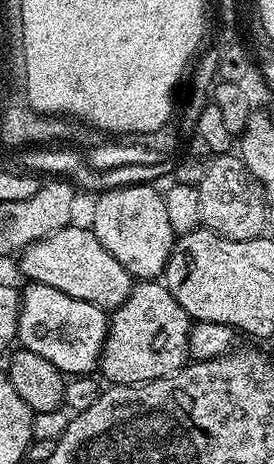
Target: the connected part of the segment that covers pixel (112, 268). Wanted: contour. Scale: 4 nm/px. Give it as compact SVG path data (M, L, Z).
M69 226L58 230L38 242L34 242L29 248L25 248L18 256L20 272L25 276L25 281L42 286L54 286L54 290L62 290L62 294L70 294L70 298L90 302L105 310L115 310L130 294L134 278L122 266L122 262L118 262L118 258L114 258L114 254L110 254L110 250L106 250L106 246L102 246L102 242L98 242L91 227L76 227Z

